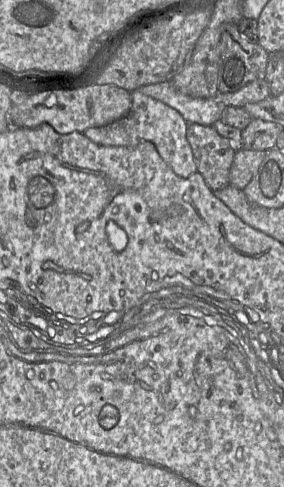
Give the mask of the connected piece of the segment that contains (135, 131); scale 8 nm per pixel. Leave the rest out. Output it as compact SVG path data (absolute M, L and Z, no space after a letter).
M139 89L130 93L132 105L125 117L105 126L88 128L84 134L91 141L105 146L136 146L141 141L152 142L161 158L178 176L186 178L197 172L196 161L186 137L188 123L182 115Z

